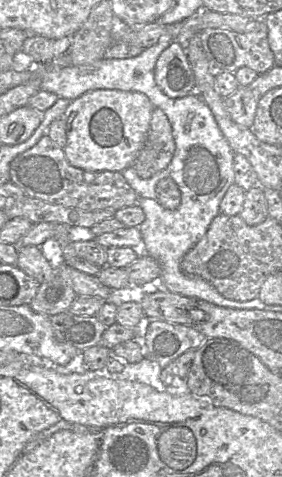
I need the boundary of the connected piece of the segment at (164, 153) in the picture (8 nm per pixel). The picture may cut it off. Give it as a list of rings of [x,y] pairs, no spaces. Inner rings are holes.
[[[153,108],[146,141],[132,167],[140,178],[150,178],[169,165],[174,151],[171,124],[160,108]]]

